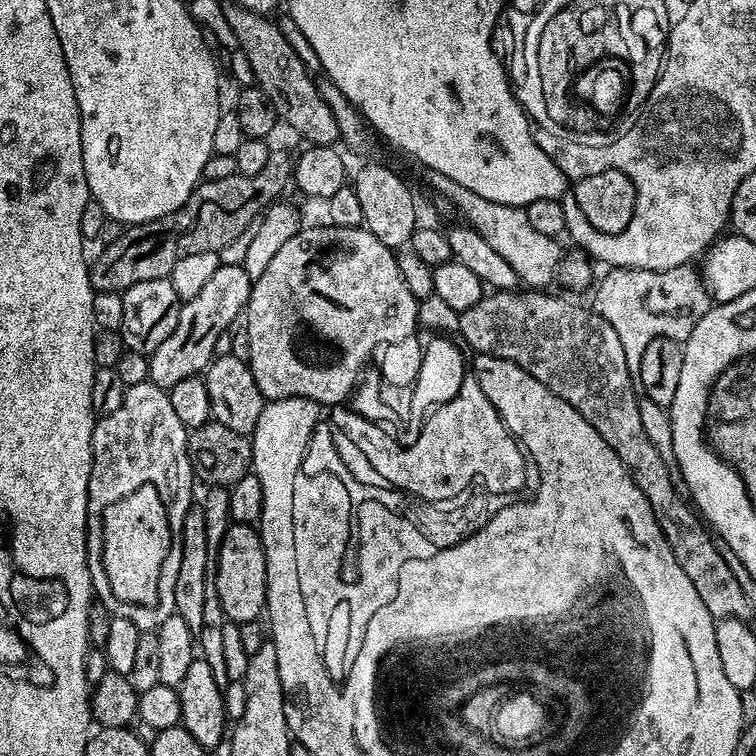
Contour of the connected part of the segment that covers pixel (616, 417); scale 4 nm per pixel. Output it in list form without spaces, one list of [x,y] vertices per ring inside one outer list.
[[[492,290],[483,298],[470,306],[470,310],[460,313],[459,339],[462,338],[473,349],[473,353],[482,356],[501,356],[526,370],[542,386],[546,386],[554,394],[558,394],[602,438],[612,447],[614,454],[624,463],[624,469],[632,476],[633,482],[646,494],[650,502],[650,510],[654,510],[654,518],[666,538],[670,542],[670,550],[674,550],[674,558],[678,566],[686,570],[686,578],[694,582],[694,590],[698,590],[698,598],[706,605],[706,610],[716,620],[725,620],[731,616],[741,618],[749,615],[748,603],[744,597],[745,585],[740,584],[738,577],[732,573],[733,565],[716,549],[713,533],[706,527],[705,521],[694,511],[693,505],[682,495],[681,489],[670,482],[670,468],[662,462],[662,454],[654,450],[654,442],[646,438],[646,429],[642,427],[638,388],[626,366],[626,353],[622,350],[621,339],[610,322],[602,318],[591,307],[583,308],[580,304],[571,304],[560,296],[547,296],[544,290]]]

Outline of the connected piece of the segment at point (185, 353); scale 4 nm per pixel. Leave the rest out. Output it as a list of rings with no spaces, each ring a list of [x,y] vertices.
[[[223,263],[202,286],[197,297],[181,303],[178,326],[148,358],[149,381],[159,388],[170,390],[184,378],[203,373],[215,357],[213,350],[218,336],[231,329],[232,322],[247,309],[253,283],[241,263]]]

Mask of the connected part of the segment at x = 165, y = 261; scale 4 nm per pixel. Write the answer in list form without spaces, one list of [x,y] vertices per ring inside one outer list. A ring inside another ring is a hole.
[[[278,150],[270,152],[266,166],[258,174],[204,180],[178,210],[145,224],[128,226],[118,242],[103,245],[96,261],[90,264],[93,289],[100,294],[123,294],[130,286],[138,286],[138,282],[171,277],[174,266],[190,254],[223,253],[224,248],[230,247],[240,235],[243,237],[259,221],[264,209],[283,197],[280,195],[290,188],[293,180],[293,153]]]

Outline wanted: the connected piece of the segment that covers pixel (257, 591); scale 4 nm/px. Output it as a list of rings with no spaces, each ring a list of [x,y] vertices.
[[[231,523],[218,550],[215,580],[225,621],[241,625],[261,619],[265,611],[267,561],[259,531],[250,524]]]

